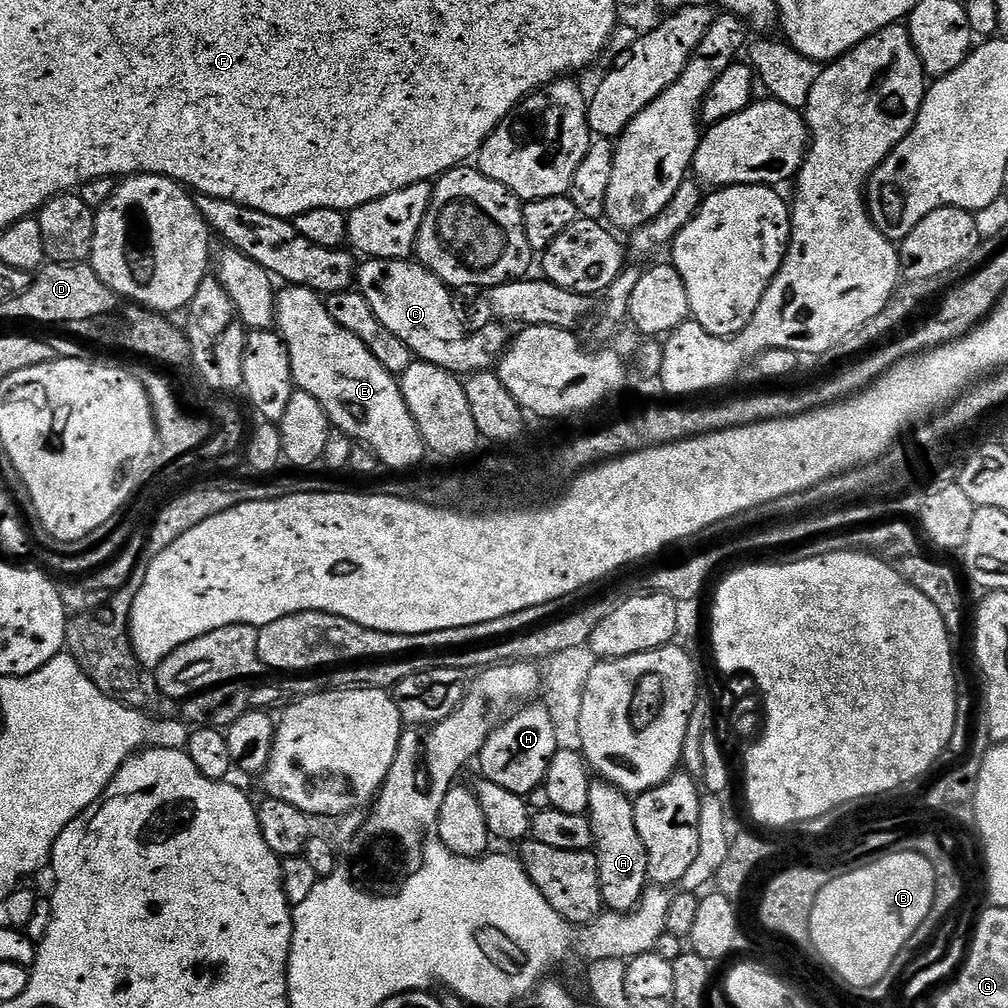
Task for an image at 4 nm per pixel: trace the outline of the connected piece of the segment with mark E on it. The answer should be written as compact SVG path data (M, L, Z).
M295 286L281 287L276 298L275 327L288 348L293 385L322 402L333 429L344 432L353 441L370 445L385 469L415 469L412 467L426 453L426 440L416 425L413 409L406 406L399 379L387 372L350 330L342 330L330 318L321 293Z

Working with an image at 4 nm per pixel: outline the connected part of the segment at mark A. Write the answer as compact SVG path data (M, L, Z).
M596 778L589 786L589 802L586 813L592 831L591 851L598 858L598 878L603 907L610 912L635 910L640 905L648 878L648 855L642 838L638 838L638 826L634 822L634 800L629 793L603 778Z

